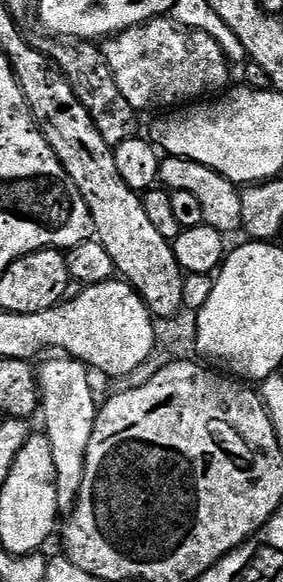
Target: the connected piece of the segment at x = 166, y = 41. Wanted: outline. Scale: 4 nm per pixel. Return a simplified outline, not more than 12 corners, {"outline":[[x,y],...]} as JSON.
{"outline":[[148,20],[103,41],[132,110],[223,93],[230,61],[204,32]]}

